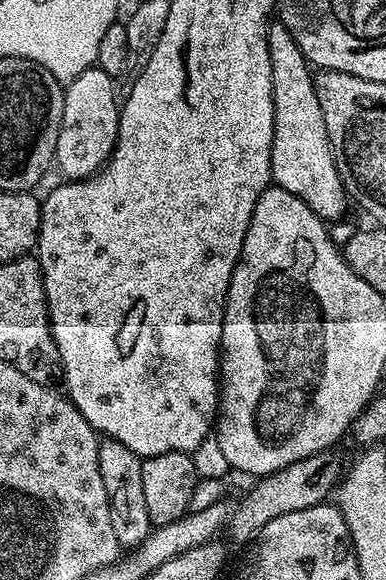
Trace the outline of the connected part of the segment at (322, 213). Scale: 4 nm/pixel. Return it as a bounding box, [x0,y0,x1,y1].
[267,20,351,220]

